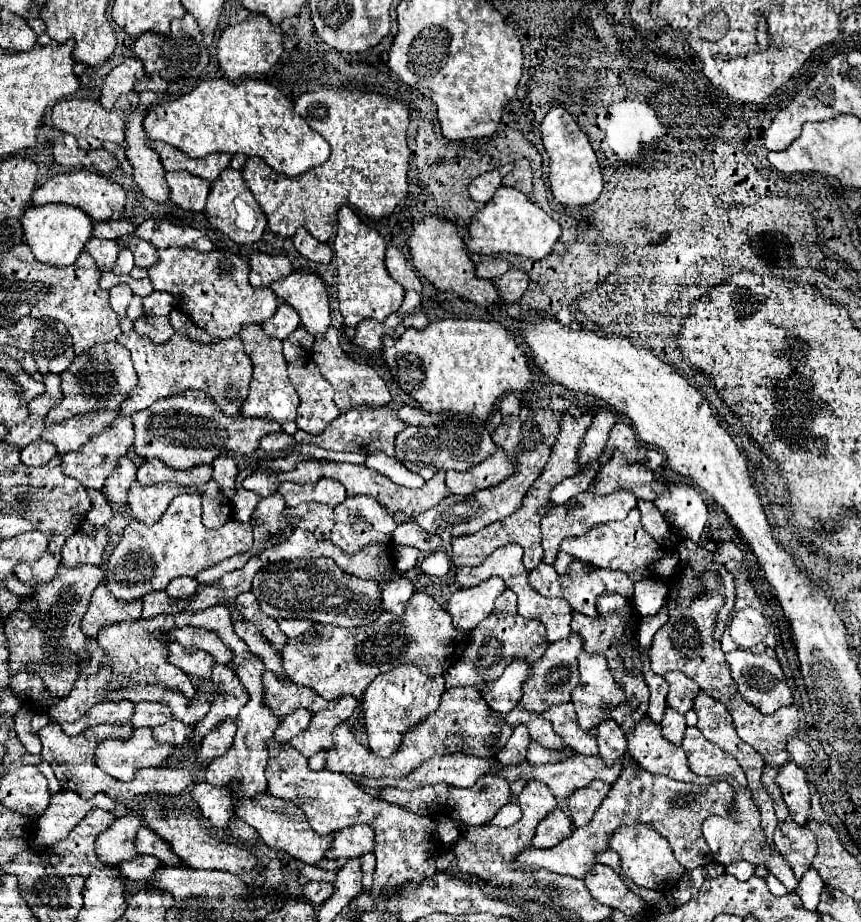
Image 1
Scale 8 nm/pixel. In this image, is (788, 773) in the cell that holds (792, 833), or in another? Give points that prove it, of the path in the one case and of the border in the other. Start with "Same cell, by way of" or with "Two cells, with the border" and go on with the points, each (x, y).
Two cells, with the border (775, 782), (779, 785), (783, 800), (785, 801), (787, 808), (789, 809), (791, 818), (795, 820), (795, 822), (799, 824), (799, 826), (806, 825)

